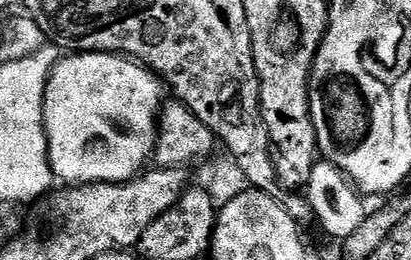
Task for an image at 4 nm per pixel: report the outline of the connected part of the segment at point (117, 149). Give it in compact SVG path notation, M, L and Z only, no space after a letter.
M119 53L62 56L49 77L43 111L54 178L76 187L121 185L140 177L157 148L157 127L166 101L162 78Z

